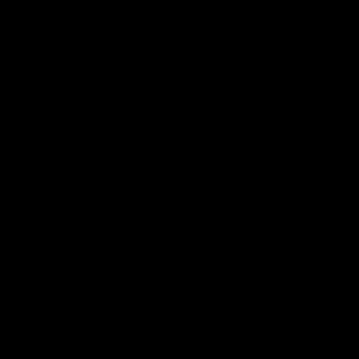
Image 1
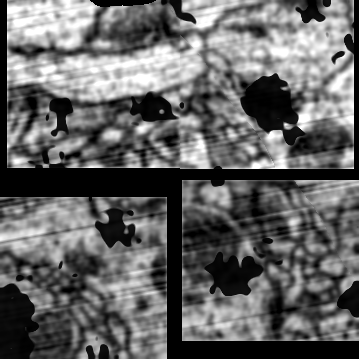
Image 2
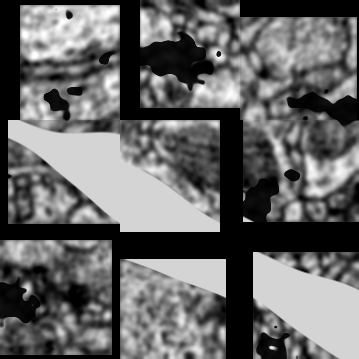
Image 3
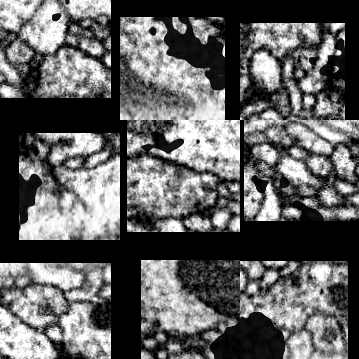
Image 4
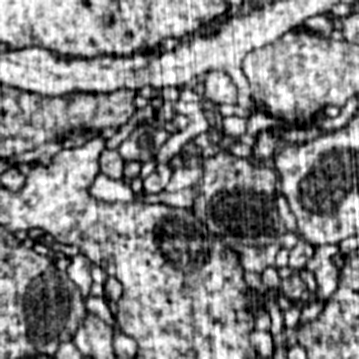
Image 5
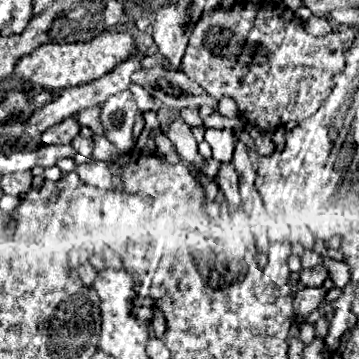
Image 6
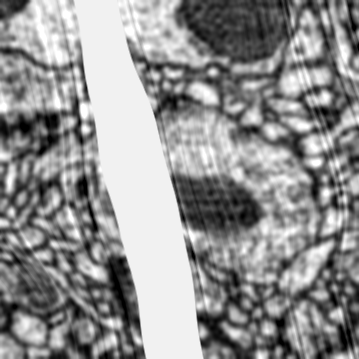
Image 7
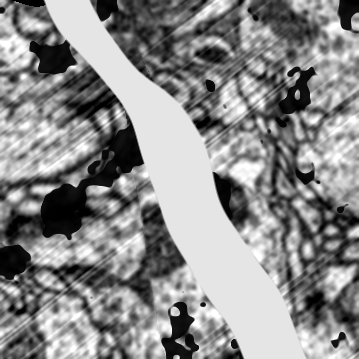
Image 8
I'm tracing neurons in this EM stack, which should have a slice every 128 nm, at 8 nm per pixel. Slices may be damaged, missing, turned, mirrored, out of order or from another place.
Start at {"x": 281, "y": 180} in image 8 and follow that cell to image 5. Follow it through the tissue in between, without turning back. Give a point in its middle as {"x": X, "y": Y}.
{"x": 266, "y": 143}

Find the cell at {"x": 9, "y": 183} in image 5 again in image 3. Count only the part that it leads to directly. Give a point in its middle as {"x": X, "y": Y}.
{"x": 22, "y": 196}

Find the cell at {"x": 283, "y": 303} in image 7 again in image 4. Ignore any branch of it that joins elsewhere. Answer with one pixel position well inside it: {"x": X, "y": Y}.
{"x": 18, "y": 53}

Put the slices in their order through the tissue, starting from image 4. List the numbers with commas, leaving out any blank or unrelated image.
4, 7, 3, 5, 2, 6, 8

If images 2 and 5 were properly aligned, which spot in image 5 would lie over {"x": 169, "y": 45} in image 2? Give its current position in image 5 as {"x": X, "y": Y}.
{"x": 149, "y": 41}

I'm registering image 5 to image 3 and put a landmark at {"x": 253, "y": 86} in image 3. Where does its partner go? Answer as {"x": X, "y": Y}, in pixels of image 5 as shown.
{"x": 249, "y": 108}

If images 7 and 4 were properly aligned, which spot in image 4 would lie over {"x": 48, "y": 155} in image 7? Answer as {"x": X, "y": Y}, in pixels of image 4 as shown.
{"x": 294, "y": 292}

